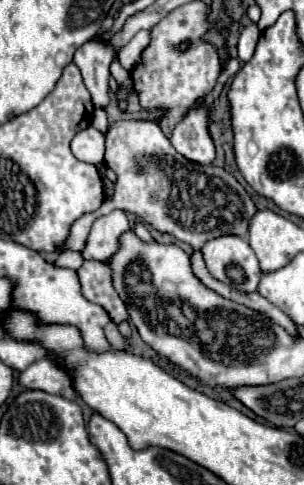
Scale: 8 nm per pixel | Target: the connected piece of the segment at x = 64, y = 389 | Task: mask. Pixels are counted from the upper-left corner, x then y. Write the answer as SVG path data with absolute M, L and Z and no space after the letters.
M48 357L20 371L18 381L26 389L40 389L40 391L60 395L66 399L76 399L76 391L72 389L72 381L68 373Z

